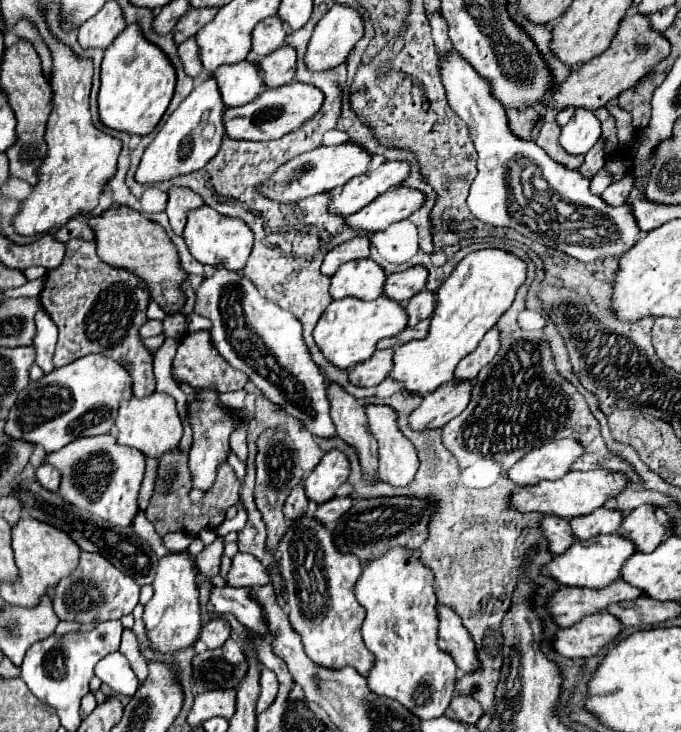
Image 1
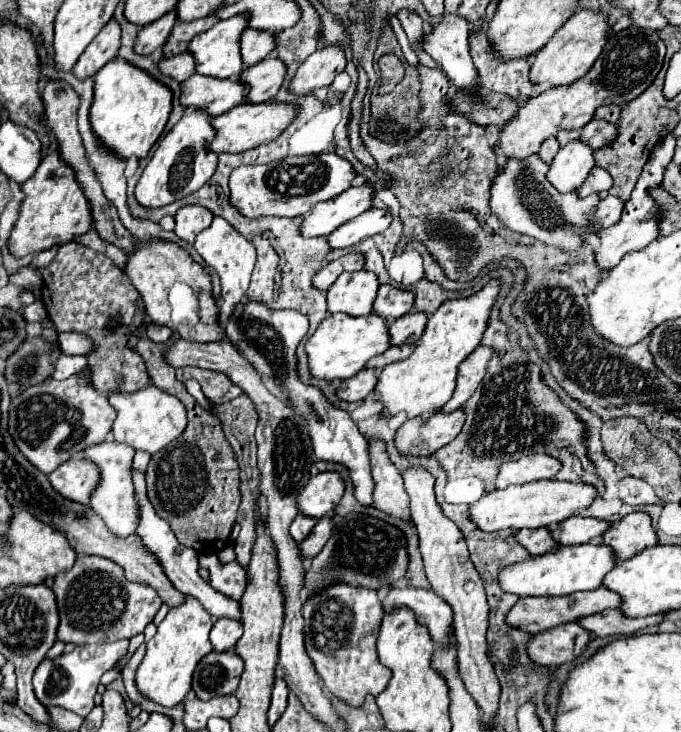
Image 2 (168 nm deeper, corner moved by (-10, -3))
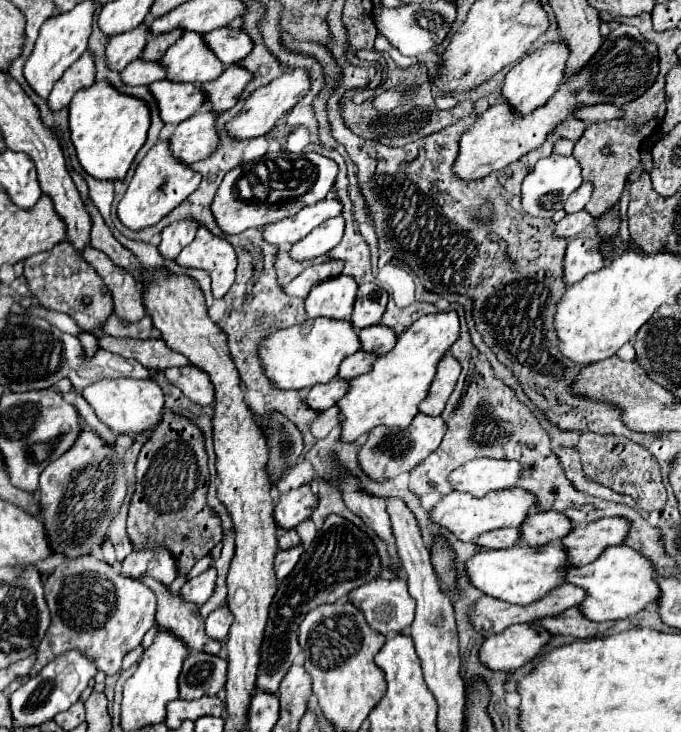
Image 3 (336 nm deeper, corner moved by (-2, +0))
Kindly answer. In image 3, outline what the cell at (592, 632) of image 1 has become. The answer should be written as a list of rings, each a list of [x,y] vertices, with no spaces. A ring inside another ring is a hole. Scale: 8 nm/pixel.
[[[535,623],[513,625],[497,635],[489,635],[477,655],[481,665],[491,671],[513,671],[531,661],[547,641],[547,631]]]

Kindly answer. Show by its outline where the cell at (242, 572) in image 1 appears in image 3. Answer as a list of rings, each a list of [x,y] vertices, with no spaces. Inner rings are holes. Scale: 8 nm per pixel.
[[[215,567],[207,569],[205,573],[201,573],[199,577],[187,581],[181,591],[179,591],[179,597],[187,603],[195,603],[195,605],[203,605],[209,597],[211,597],[211,591],[213,591],[213,585],[215,585]]]

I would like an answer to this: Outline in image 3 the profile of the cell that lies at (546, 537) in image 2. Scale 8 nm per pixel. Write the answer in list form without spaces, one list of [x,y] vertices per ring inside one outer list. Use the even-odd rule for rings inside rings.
[[[515,527],[495,529],[489,533],[483,533],[475,539],[475,545],[485,547],[485,549],[503,549],[503,547],[513,547],[517,543],[519,543],[519,529],[515,529]]]

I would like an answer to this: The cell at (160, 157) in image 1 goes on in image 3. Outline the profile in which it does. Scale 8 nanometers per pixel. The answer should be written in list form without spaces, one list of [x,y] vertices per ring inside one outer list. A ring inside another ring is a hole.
[[[161,141],[137,165],[135,175],[117,207],[117,217],[131,231],[141,231],[145,227],[153,227],[167,213],[171,213],[175,207],[179,207],[199,187],[199,183],[201,183],[201,175],[191,171],[189,167],[183,167],[183,163],[175,163],[175,159],[171,159],[171,155],[167,155],[167,141]]]

